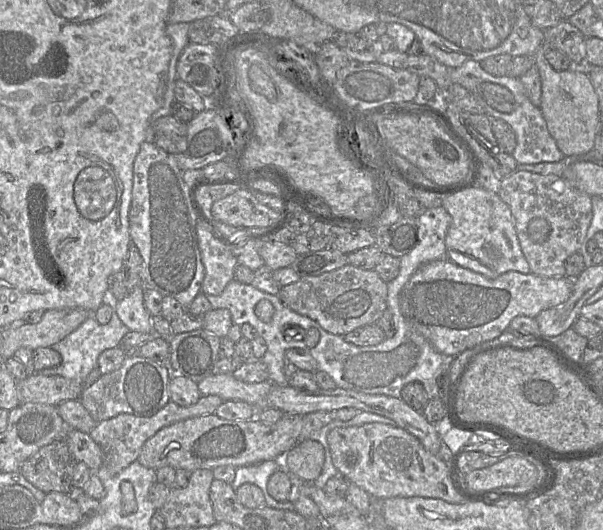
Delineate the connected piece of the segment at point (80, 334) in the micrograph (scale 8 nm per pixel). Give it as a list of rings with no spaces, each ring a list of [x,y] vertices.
[[[116,312],[112,313],[110,321],[105,325],[99,324],[93,316],[89,316],[76,330],[51,346],[60,354],[61,363],[54,368],[35,371],[35,374],[58,375],[83,383],[88,374],[97,369],[97,360],[100,354],[105,350],[118,347],[122,338],[129,331],[129,328],[118,318]]]

